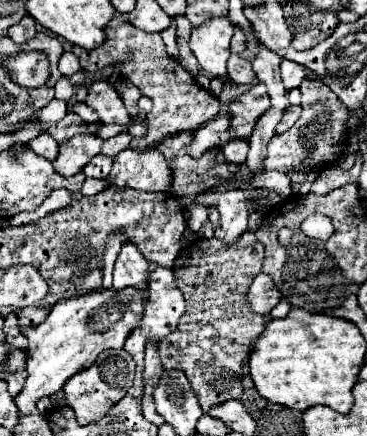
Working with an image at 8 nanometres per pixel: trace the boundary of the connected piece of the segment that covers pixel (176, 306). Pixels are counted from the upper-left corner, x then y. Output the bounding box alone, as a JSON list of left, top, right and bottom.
[125,267,185,369]

